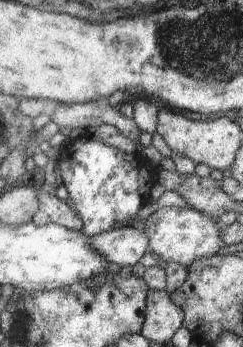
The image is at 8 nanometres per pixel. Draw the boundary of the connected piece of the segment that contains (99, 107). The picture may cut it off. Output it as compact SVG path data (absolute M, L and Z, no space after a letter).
M115 93L107 99L98 99L93 102L85 102L83 104L65 104L61 103L50 116L59 127L85 128L102 126L107 124L115 126L127 140L139 141L141 130L135 126L135 120L125 118L119 112L119 106L113 104L117 102L115 98L119 98L121 93Z

